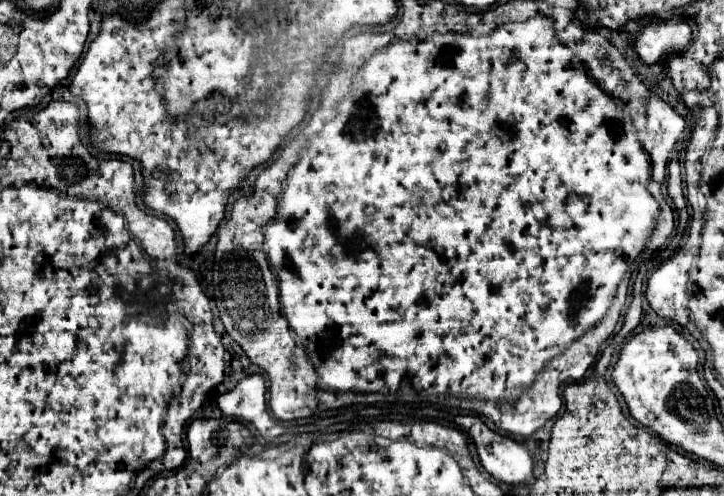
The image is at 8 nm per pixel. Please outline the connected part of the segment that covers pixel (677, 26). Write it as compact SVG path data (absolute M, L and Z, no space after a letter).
M685 20L653 22L637 38L637 54L645 64L657 64L659 58L684 50L691 40L691 26Z

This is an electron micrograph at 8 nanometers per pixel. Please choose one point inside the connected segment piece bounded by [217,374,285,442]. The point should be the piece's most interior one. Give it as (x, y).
(246, 401)

